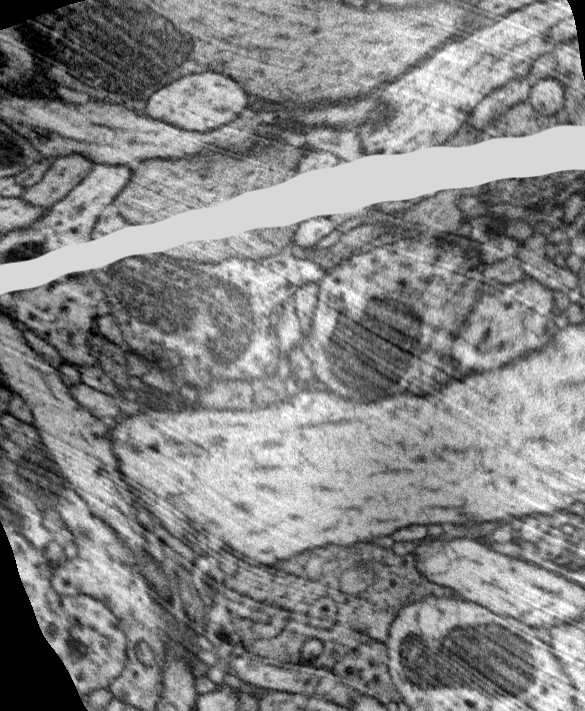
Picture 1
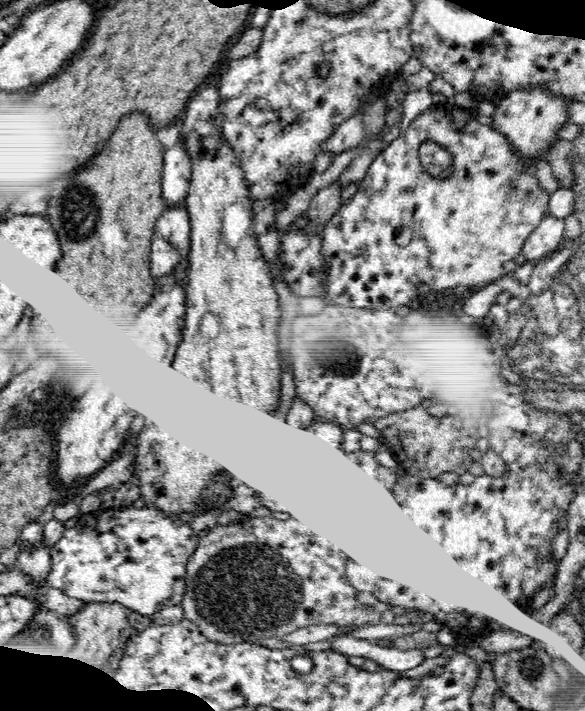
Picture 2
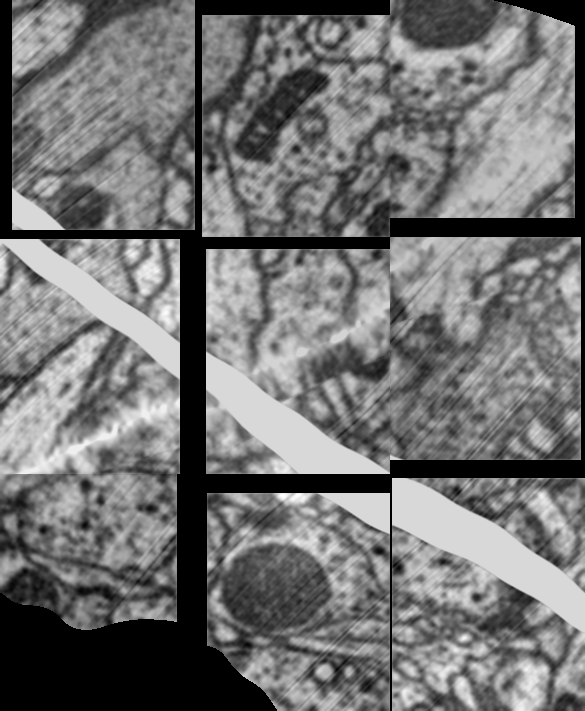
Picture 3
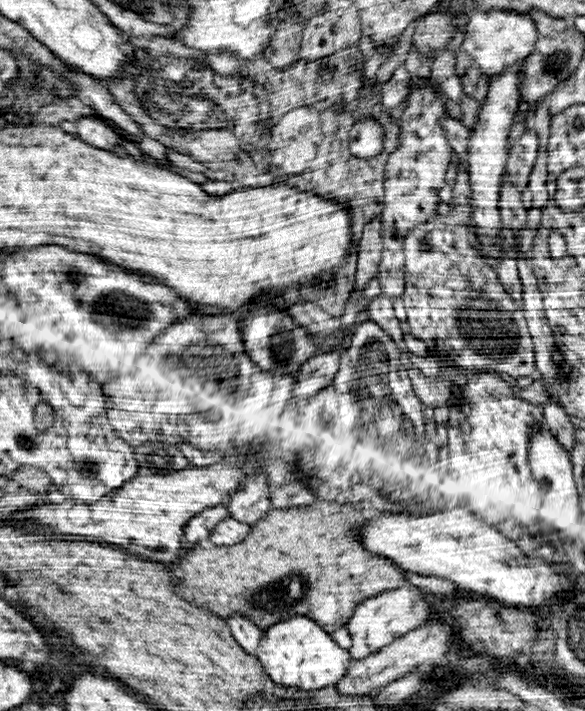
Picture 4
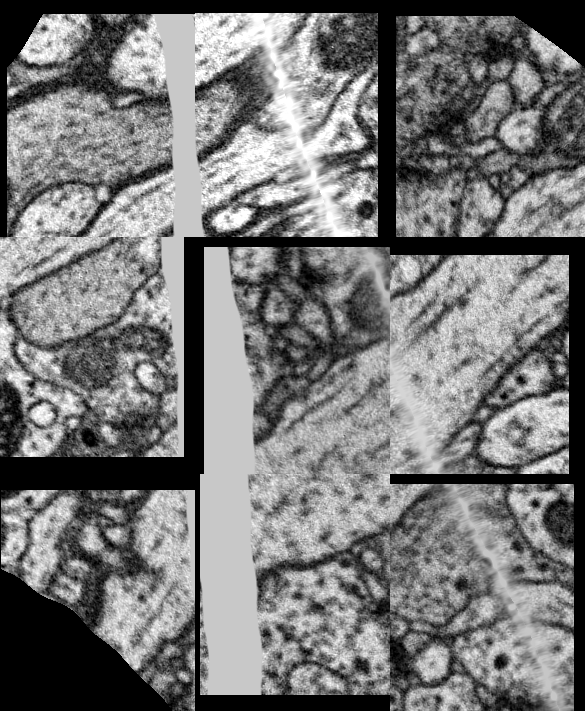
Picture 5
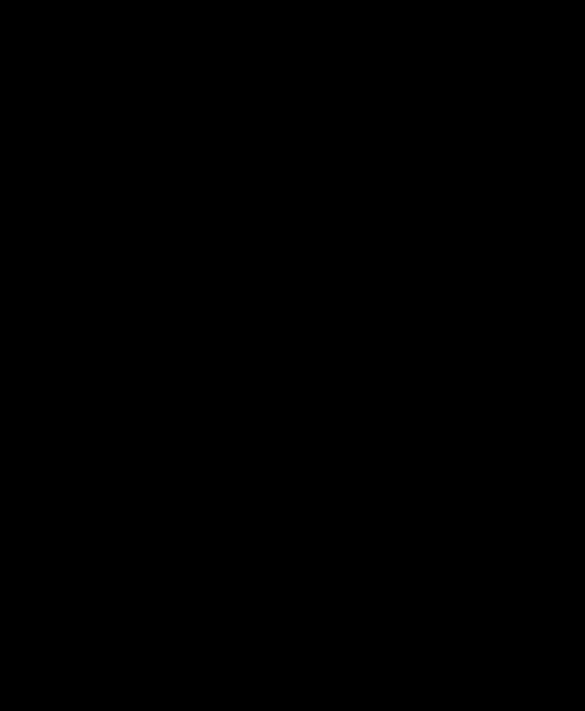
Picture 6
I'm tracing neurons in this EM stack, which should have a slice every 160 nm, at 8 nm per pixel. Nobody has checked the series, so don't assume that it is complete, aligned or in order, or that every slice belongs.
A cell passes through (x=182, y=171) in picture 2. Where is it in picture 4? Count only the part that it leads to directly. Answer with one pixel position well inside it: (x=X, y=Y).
(x=197, y=531)

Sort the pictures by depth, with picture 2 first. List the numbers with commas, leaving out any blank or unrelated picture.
2, 3, 4, 1, 5

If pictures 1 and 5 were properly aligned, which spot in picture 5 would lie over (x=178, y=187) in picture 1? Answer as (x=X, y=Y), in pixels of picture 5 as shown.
(x=69, y=280)

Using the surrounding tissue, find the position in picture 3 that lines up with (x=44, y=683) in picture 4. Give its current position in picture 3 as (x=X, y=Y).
(x=64, y=3)

